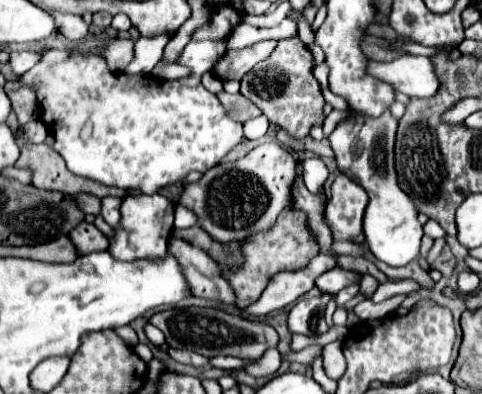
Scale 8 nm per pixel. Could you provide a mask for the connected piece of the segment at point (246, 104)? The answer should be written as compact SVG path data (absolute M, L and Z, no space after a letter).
M219 93L219 101L223 103L223 107L227 109L227 113L235 119L235 121L247 121L251 117L259 117L261 111L249 101L245 99L241 93L237 95L229 95L229 93Z

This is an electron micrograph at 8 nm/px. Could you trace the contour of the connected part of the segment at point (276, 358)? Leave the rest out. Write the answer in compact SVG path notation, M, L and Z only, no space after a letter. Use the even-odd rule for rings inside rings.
M267 349L261 359L249 363L249 369L253 369L253 377L265 377L277 373L281 365L281 355L277 349Z

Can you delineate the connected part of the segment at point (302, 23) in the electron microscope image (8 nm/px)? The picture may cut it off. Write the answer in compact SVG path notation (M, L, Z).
M289 11L287 17L297 23L297 27L299 27L299 39L301 39L305 45L315 43L315 31L311 29L311 23L307 23L307 19L303 17L303 13L299 13L299 11Z

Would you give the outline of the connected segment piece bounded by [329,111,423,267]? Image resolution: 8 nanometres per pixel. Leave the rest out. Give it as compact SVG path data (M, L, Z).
M351 111L349 117L343 119L329 135L329 141L335 153L337 169L361 185L369 195L369 205L363 219L367 247L379 261L401 267L419 255L423 227L417 221L415 203L411 203L411 197L407 197L407 193L403 193L397 183L393 157L395 131L397 119L389 111L379 117L367 117Z

